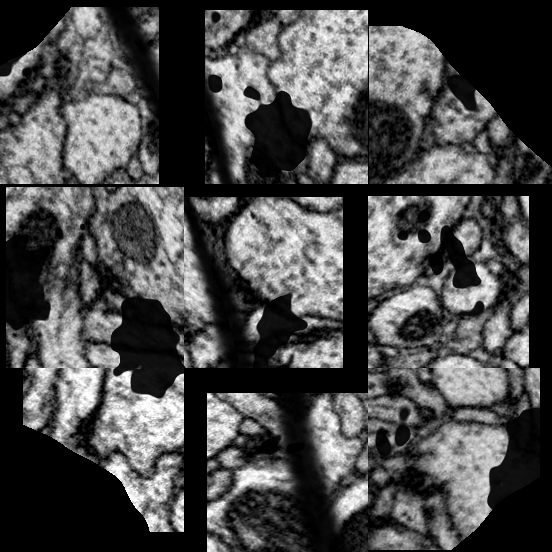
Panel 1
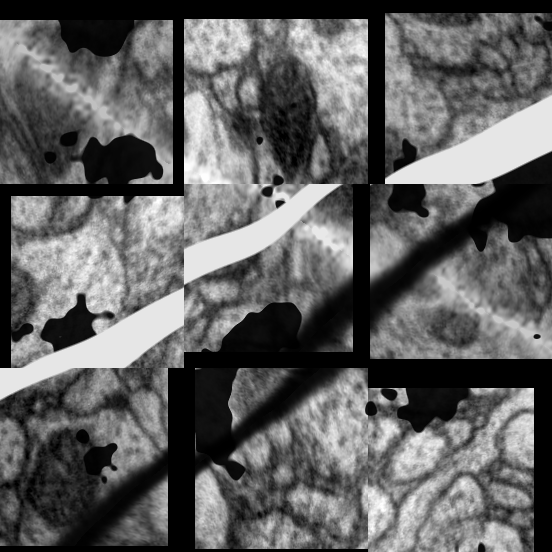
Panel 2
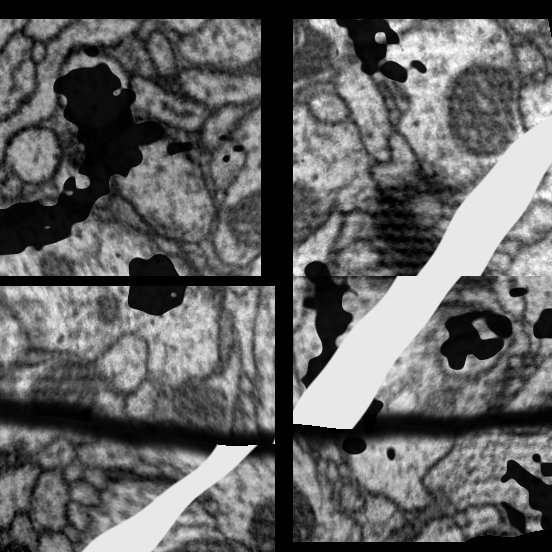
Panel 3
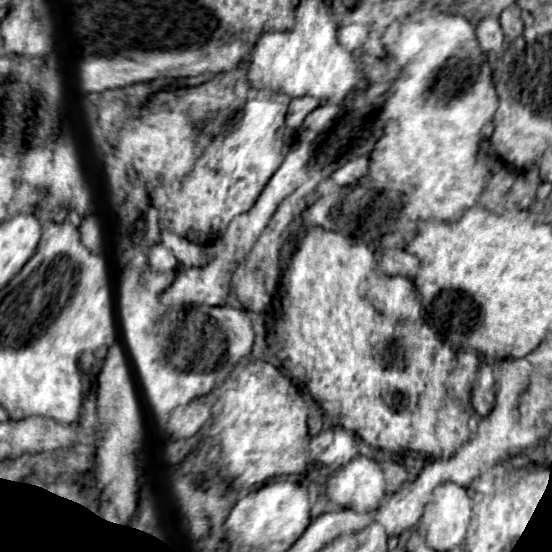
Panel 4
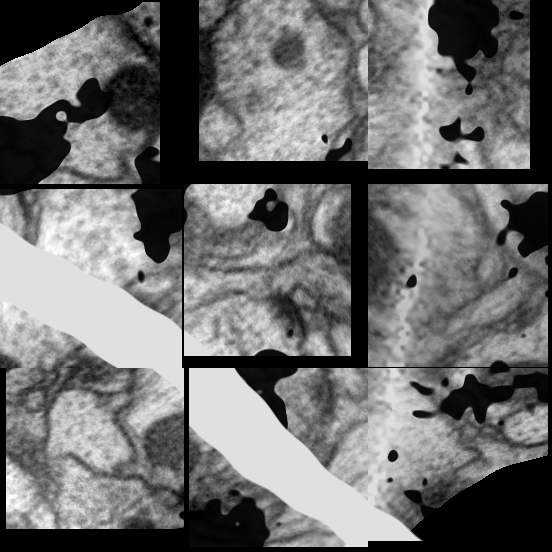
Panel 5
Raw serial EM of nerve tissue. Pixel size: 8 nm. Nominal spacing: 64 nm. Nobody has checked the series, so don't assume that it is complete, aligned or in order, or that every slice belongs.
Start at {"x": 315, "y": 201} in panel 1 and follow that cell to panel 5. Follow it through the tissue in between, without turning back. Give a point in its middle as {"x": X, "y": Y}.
{"x": 216, "y": 128}

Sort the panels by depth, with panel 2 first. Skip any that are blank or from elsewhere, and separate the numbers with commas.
2, 4, 3, 5, 1

